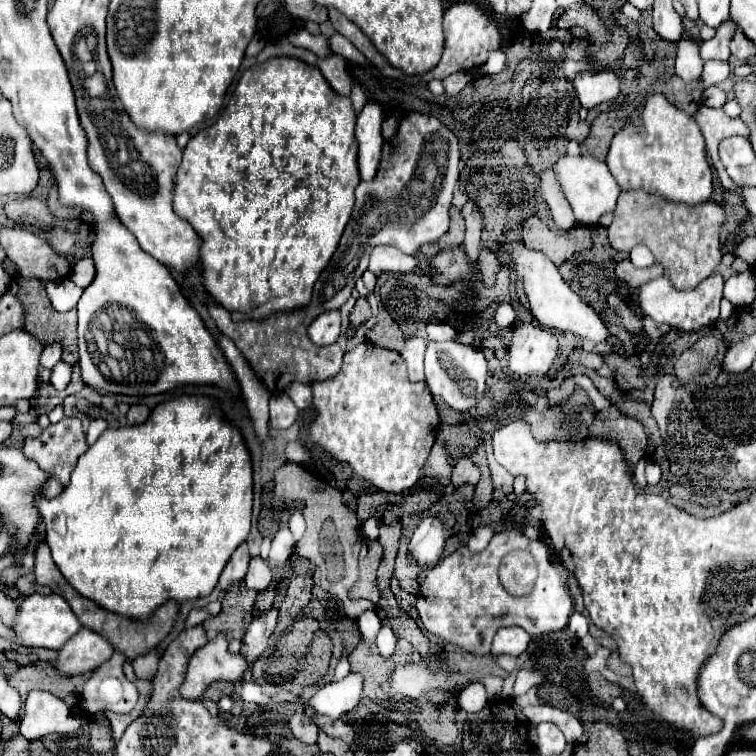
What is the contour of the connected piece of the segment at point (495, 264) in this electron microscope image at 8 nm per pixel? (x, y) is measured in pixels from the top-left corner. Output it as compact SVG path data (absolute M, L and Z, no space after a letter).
M483 248L481 250L481 256L479 256L479 260L477 260L477 266L479 266L479 270L481 270L481 276L483 276L483 282L485 282L485 286L495 286L495 282L497 282L497 272L501 270L501 262L499 262L499 258L489 250L489 248Z

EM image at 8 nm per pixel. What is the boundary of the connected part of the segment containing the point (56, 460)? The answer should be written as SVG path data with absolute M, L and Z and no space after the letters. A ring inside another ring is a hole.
M63 418L57 424L49 424L39 438L29 438L23 444L25 456L55 474L63 484L69 482L77 458L85 454L87 448L79 418Z

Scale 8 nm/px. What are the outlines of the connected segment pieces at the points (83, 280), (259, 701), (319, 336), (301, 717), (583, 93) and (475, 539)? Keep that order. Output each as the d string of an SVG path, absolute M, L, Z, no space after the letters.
M83 258L79 262L75 262L73 266L73 274L71 274L71 280L81 286L81 288L87 288L95 278L95 266L93 266L93 258Z
M243 680L241 684L237 684L235 692L245 702L253 702L253 704L257 705L263 705L267 702L267 696L261 692L261 688L255 682L249 682L249 680Z
M339 310L323 312L309 326L309 338L317 346L329 346L329 344L337 342L339 334L341 334L341 316L339 316Z
M297 712L289 720L289 728L297 740L303 744L315 744L317 742L317 732L319 728L313 724L311 718L307 718L303 712Z
M579 72L573 80L583 108L593 108L619 94L619 78L613 72Z
M479 526L477 530L473 530L473 534L471 534L469 542L467 542L467 548L471 552L481 552L489 544L491 536L493 536L493 530L489 526Z

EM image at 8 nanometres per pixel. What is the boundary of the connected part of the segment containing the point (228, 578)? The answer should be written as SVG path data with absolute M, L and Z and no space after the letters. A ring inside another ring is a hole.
M243 542L243 544L237 546L235 554L229 558L229 562L227 562L227 566L225 566L225 570L223 570L221 578L219 578L219 588L225 590L231 582L241 582L243 576L247 574L249 560L251 560L251 556L247 552L247 544Z

